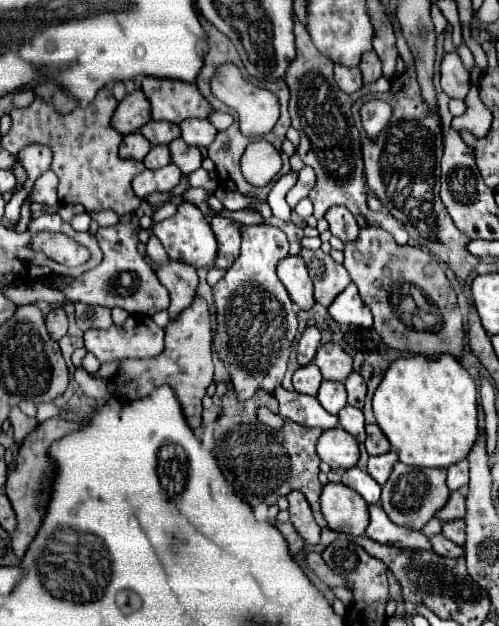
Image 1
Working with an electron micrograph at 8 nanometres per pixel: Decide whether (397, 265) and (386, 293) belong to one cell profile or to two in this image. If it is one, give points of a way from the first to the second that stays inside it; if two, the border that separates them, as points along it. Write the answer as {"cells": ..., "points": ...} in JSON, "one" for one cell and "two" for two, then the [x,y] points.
{"cells":"one","points":[[394,280]]}

